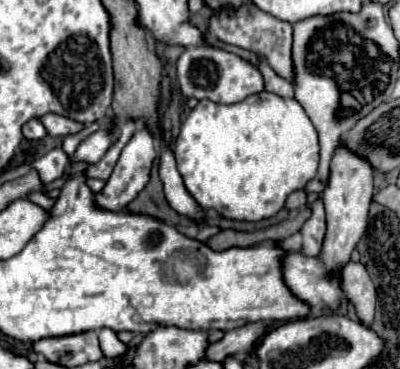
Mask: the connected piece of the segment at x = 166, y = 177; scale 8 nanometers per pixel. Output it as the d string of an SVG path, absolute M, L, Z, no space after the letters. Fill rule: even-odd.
M162 146L162 152L160 152L160 178L164 182L166 200L168 200L168 204L174 210L180 212L180 214L184 214L184 216L190 216L194 220L202 220L204 210L196 204L196 200L184 188L182 176L180 176L180 172L176 168L174 152L170 152L168 146Z

